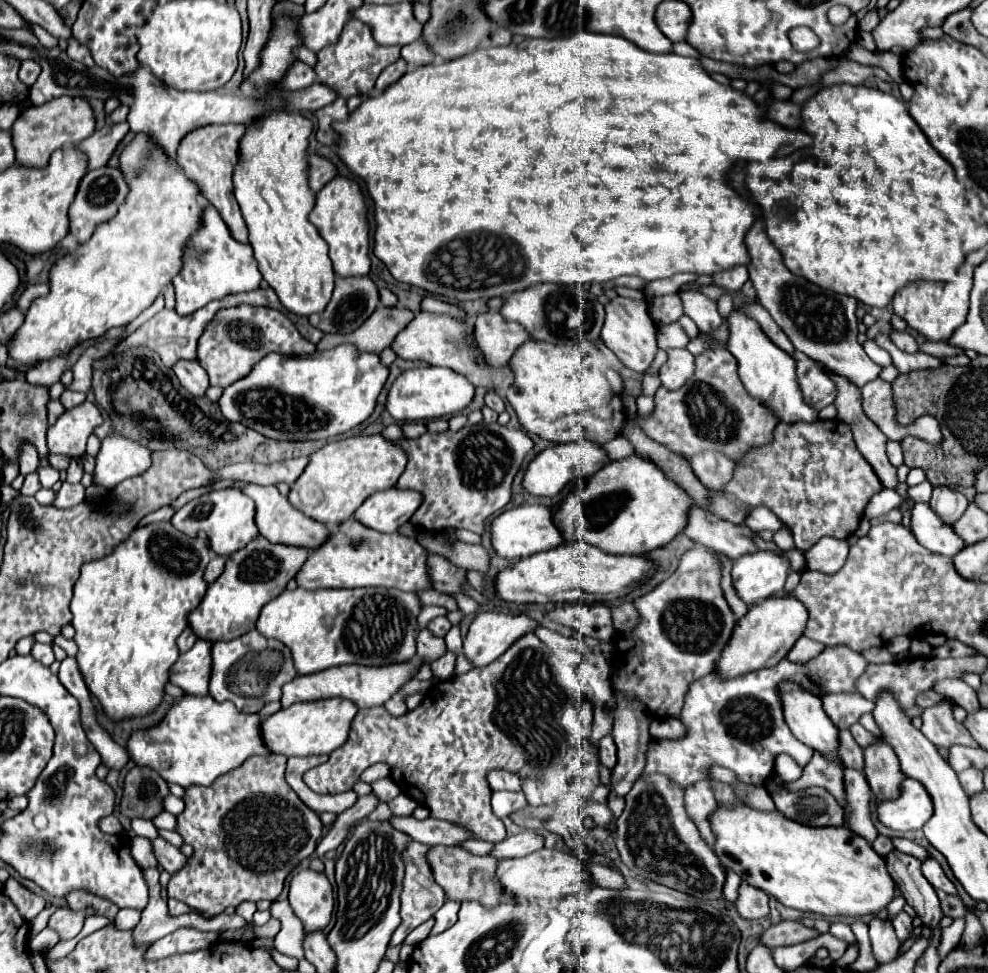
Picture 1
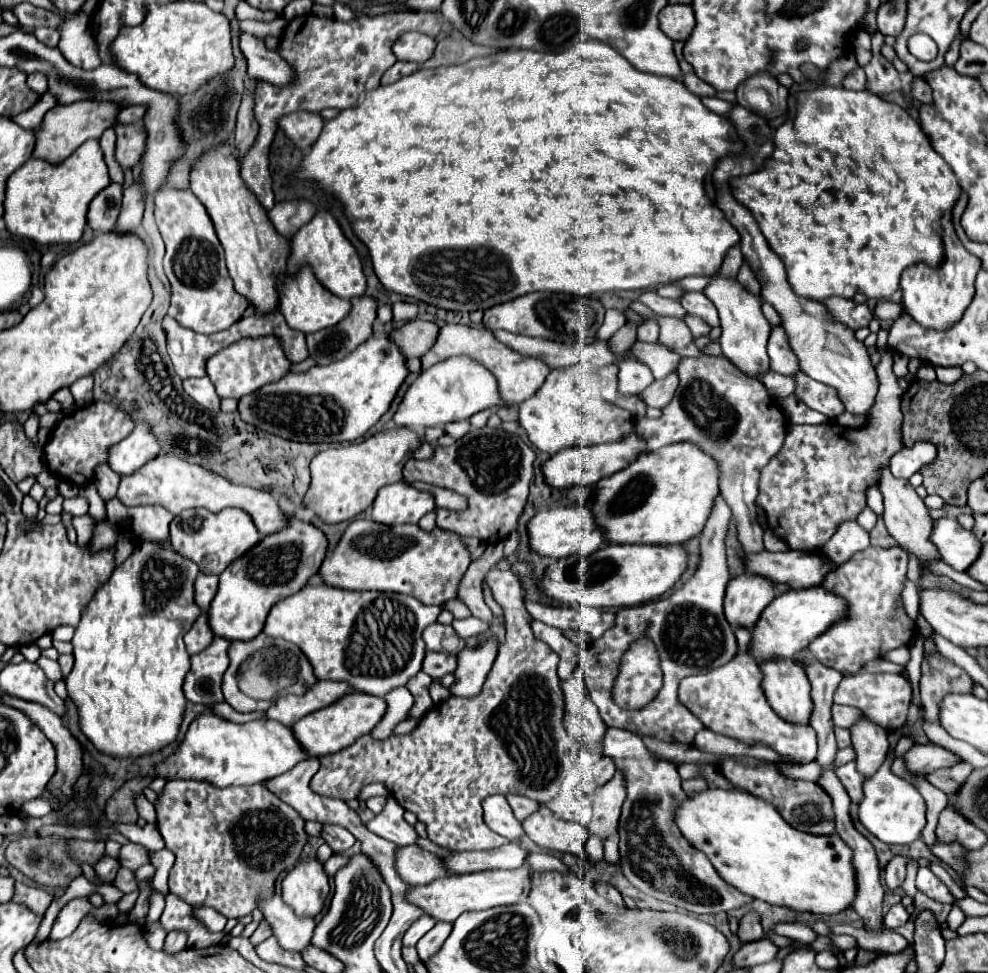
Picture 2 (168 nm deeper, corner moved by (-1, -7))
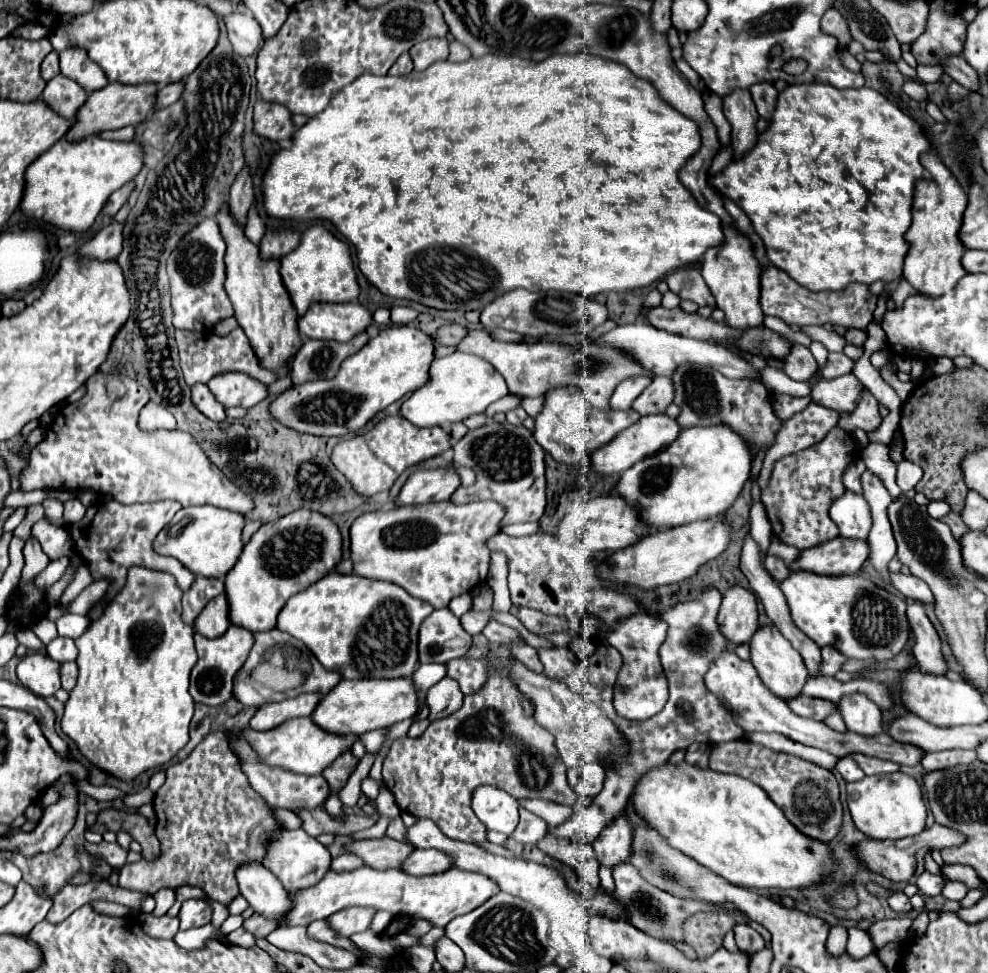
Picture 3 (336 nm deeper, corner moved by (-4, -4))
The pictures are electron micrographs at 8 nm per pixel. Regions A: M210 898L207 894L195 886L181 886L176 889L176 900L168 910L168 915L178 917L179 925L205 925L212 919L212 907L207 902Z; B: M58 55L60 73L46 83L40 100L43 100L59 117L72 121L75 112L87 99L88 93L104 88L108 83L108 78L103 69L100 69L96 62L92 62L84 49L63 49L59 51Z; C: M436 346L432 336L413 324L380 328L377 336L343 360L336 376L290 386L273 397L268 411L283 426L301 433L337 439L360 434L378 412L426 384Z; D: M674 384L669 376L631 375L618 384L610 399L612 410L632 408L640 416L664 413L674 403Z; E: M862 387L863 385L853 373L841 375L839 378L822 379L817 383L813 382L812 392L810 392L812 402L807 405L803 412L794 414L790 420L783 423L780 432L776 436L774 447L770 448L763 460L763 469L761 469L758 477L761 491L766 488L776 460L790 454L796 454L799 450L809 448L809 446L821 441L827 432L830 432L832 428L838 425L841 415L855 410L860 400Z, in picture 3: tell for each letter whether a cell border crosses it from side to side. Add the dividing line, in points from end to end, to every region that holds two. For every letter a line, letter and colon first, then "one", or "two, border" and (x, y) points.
A: two, border (206, 901), (190, 897), (182, 904), (177, 916)
B: two, border (60, 73), (76, 81), (88, 92)
C: one
D: two, border (652, 376), (651, 381), (632, 401), (632, 407)
E: two, border (812, 401), (838, 411), (841, 414)

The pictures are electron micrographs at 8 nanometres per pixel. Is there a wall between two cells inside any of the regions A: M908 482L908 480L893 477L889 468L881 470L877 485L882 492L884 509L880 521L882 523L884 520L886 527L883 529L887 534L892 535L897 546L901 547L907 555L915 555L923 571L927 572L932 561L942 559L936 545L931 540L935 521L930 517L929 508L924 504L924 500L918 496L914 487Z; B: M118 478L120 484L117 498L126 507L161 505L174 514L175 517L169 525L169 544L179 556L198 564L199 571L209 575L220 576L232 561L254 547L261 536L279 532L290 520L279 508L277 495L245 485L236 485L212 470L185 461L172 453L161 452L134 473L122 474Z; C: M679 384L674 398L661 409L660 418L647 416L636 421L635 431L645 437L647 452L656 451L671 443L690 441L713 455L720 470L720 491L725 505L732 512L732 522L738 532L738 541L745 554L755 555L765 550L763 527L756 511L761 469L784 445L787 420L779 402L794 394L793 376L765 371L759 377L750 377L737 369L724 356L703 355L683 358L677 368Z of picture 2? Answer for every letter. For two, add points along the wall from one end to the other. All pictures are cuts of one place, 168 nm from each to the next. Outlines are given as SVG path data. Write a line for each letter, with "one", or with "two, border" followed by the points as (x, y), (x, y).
A: one
B: two, border (175, 516), (189, 507), (204, 507), (212, 512), (236, 507), (251, 519), (261, 535)
C: two, border (758, 377), (759, 382), (778, 402)

